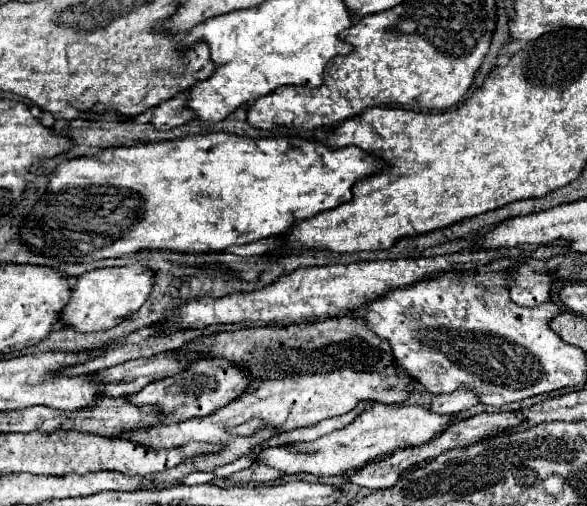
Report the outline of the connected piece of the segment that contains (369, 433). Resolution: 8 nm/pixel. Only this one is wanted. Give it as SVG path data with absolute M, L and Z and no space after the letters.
M374 404L342 430L334 430L312 442L292 442L284 446L264 448L254 458L254 464L266 464L270 468L280 470L284 476L294 476L294 474L314 474L318 478L342 476L398 448L418 446L428 442L436 432L442 432L448 422L450 422L450 416L440 416L420 406Z

